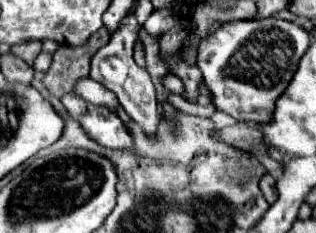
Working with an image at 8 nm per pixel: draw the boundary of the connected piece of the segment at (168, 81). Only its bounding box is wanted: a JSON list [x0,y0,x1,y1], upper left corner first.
[164,74,184,96]

